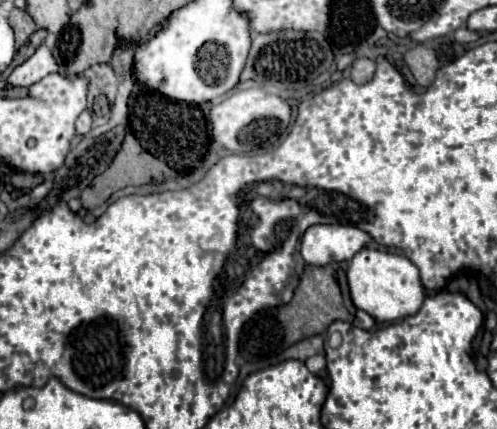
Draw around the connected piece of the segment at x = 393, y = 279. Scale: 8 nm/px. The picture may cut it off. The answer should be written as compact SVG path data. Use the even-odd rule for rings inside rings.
M362 248L348 268L348 286L356 308L368 312L376 322L394 322L418 312L424 300L424 286L418 276L418 268L402 254L382 252L374 248Z

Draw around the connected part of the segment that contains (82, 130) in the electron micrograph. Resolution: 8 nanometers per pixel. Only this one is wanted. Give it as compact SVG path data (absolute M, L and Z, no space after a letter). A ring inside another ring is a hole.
M84 110L76 120L76 134L86 136L90 132L90 124L92 124L92 116L90 116L88 110Z

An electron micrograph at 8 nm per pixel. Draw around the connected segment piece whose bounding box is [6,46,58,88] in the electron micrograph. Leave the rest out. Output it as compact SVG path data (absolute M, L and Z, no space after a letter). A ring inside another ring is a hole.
M40 46L32 58L28 58L22 66L18 66L18 68L10 74L6 86L12 86L12 88L14 88L14 86L30 88L32 84L40 82L44 76L48 76L48 74L52 74L52 72L56 72L56 70L58 70L58 64L54 62L50 50L48 50L46 46Z

